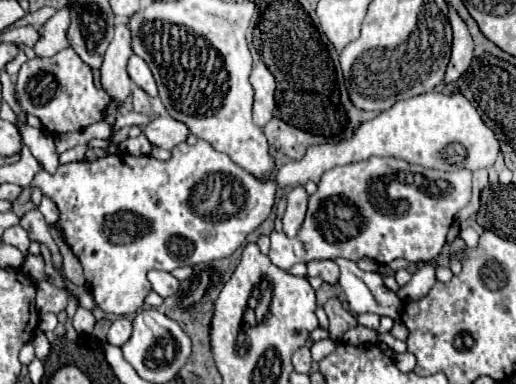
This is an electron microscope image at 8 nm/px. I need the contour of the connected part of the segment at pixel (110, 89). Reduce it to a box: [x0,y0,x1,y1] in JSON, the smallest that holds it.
[100,23,132,105]

